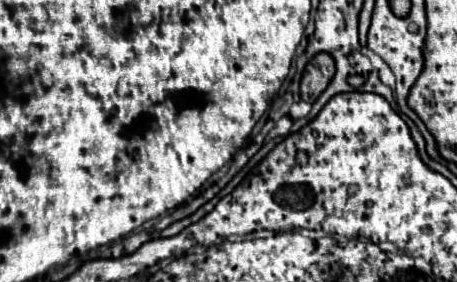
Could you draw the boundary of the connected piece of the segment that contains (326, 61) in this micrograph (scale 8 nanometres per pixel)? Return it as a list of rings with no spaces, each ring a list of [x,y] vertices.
[[[327,52],[317,54],[309,64],[305,66],[303,78],[301,78],[301,98],[309,104],[313,104],[319,94],[327,88],[335,74],[335,62]]]

